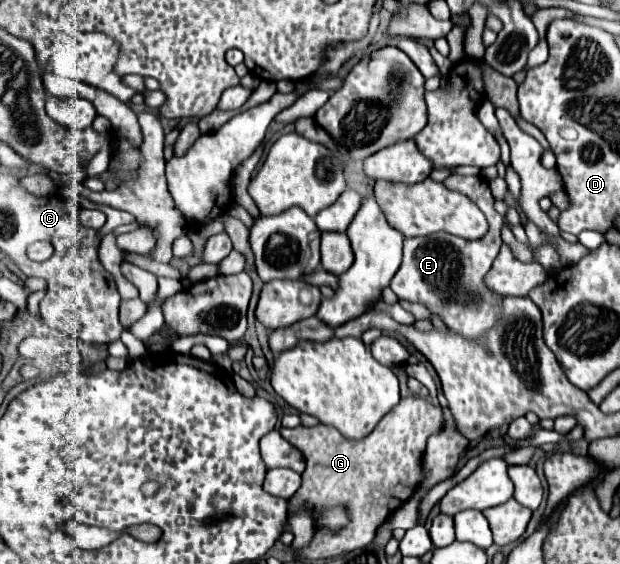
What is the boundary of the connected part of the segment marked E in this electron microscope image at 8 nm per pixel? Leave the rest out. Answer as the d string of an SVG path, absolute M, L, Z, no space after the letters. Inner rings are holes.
M450 175L444 179L444 185L448 189L456 189L458 193L464 193L478 205L478 209L488 219L488 233L476 241L454 237L450 233L432 233L428 237L404 239L404 261L390 287L398 299L422 303L428 311L440 315L448 329L476 339L482 337L500 319L502 297L496 297L496 293L488 293L488 289L484 289L484 273L488 273L502 247L500 231L504 219L492 207L494 197L484 177Z

